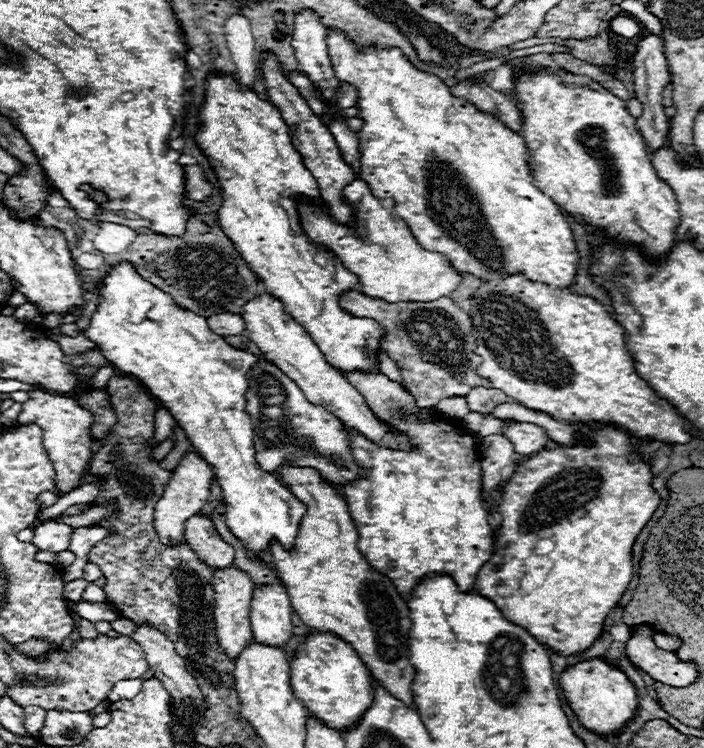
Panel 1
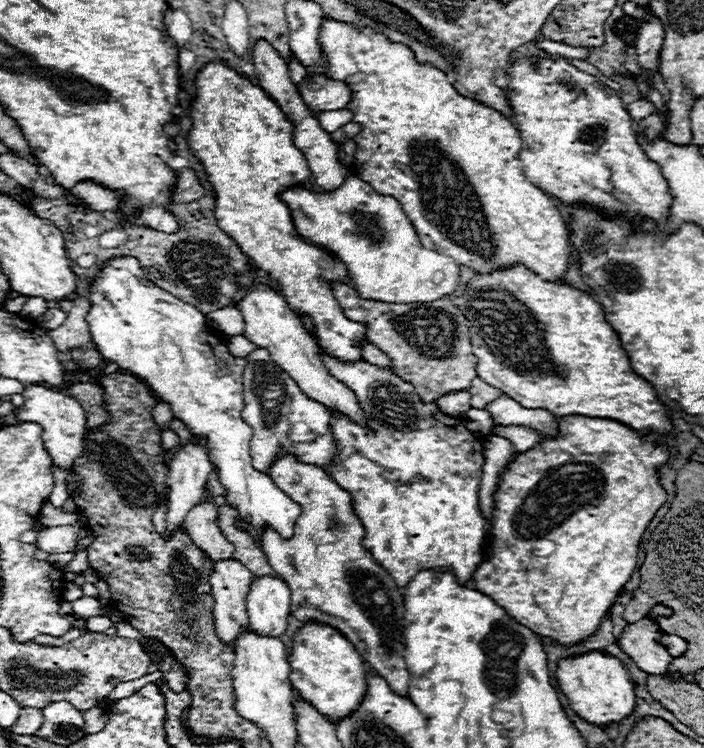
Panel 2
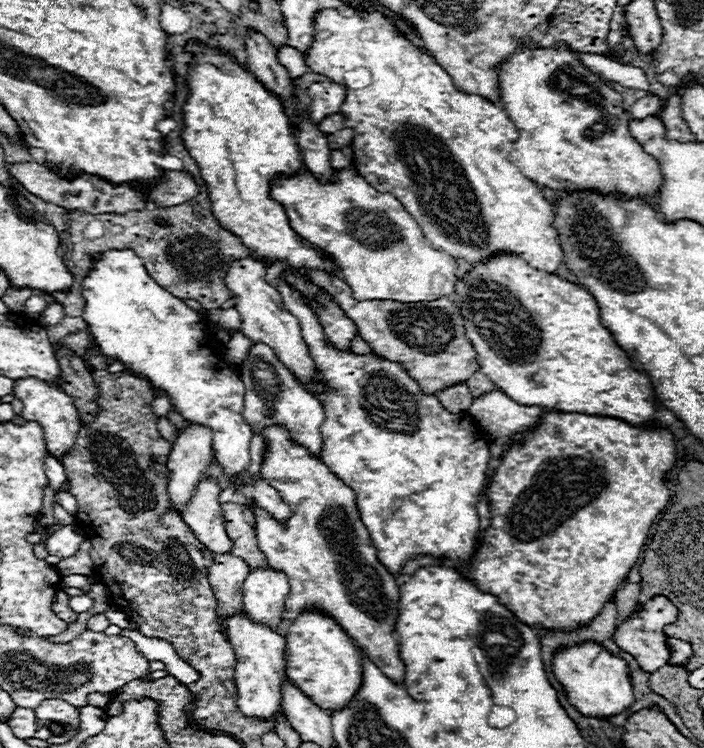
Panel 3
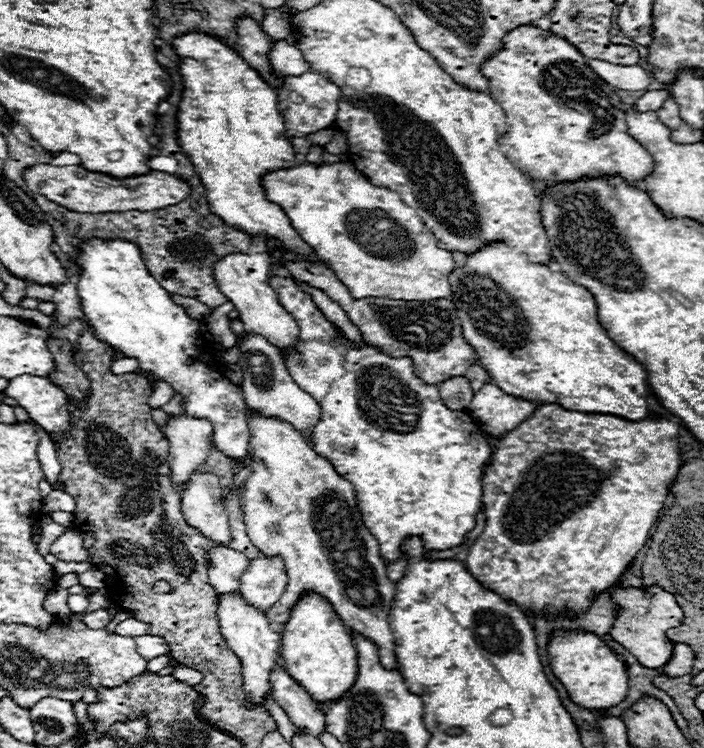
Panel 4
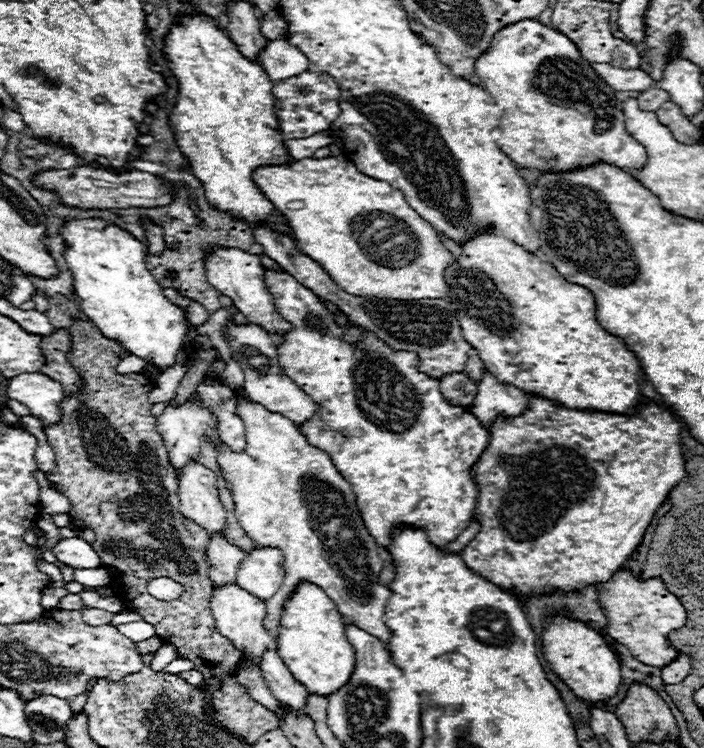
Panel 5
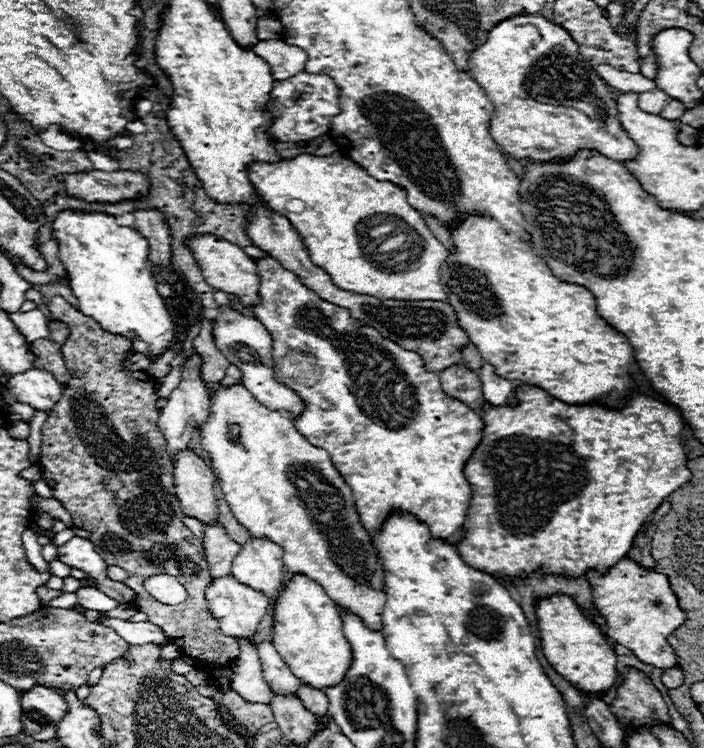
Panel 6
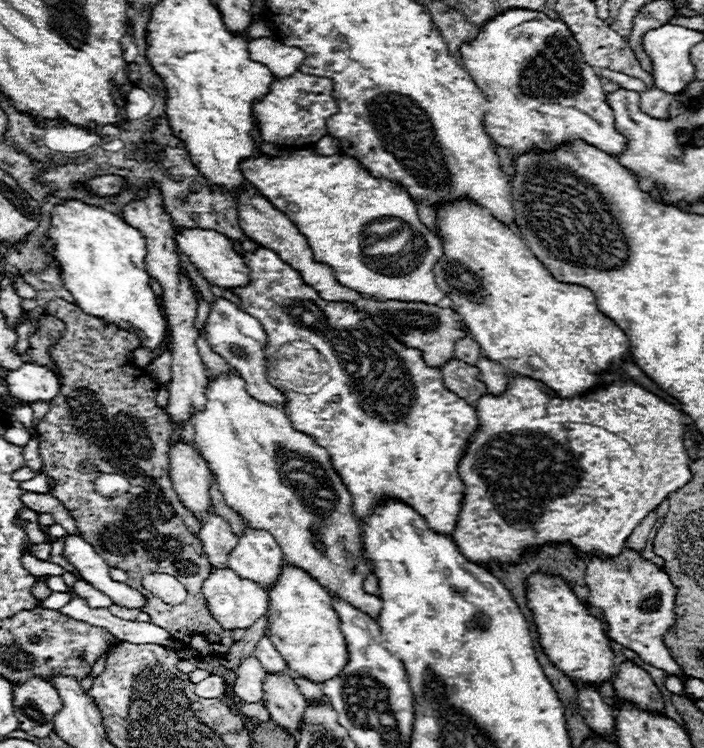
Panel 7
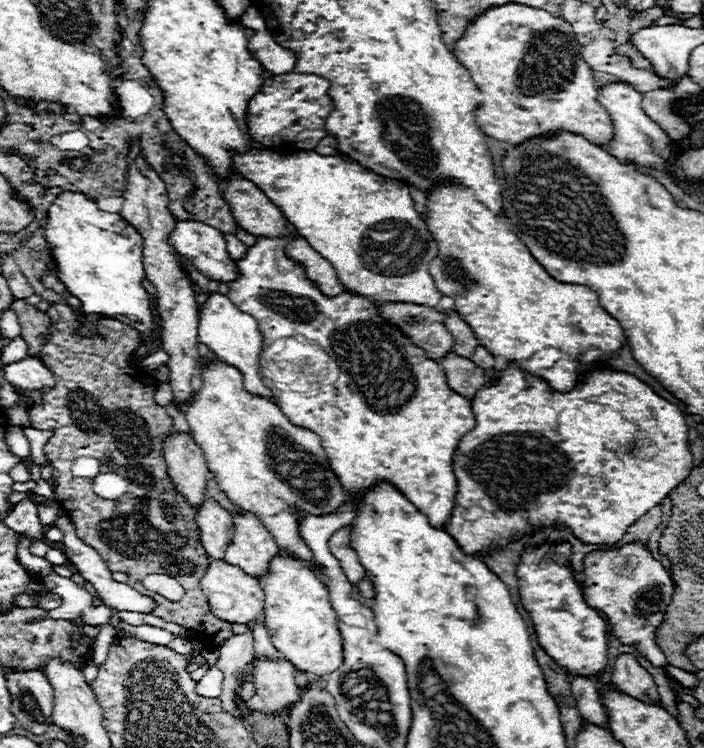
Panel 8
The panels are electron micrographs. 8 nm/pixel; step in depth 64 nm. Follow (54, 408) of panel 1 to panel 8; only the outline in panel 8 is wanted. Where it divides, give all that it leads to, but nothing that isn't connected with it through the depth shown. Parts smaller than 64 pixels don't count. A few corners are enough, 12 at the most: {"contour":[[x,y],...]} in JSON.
{"contour":[[32,356],[8,364],[18,396],[54,388],[52,372]]}

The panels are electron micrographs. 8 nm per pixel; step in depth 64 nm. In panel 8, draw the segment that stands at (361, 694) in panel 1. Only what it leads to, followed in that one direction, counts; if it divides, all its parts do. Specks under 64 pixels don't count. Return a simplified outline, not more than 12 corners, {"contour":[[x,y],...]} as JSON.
{"contour":[[278,554],[260,580],[264,624],[296,670],[344,660],[326,584]]}

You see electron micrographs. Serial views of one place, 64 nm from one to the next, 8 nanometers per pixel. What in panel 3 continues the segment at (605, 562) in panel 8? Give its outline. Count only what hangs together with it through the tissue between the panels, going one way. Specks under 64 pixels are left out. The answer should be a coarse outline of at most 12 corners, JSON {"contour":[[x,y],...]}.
{"contour":[[664,596],[644,604],[612,640],[644,672],[670,658],[664,624],[678,610]]}

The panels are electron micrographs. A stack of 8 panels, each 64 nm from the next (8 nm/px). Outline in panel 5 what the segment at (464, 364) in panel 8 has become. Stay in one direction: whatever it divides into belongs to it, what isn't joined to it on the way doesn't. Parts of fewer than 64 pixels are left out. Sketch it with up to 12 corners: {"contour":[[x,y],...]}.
{"contour":[[464,372],[440,380],[450,404],[468,408],[476,398],[476,384]]}

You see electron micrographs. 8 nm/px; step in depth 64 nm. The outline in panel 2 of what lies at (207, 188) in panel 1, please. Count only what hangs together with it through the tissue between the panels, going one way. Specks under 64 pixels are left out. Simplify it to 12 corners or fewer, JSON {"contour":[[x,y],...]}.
{"contour":[[178,170],[172,202],[192,202],[206,190],[196,170]]}

